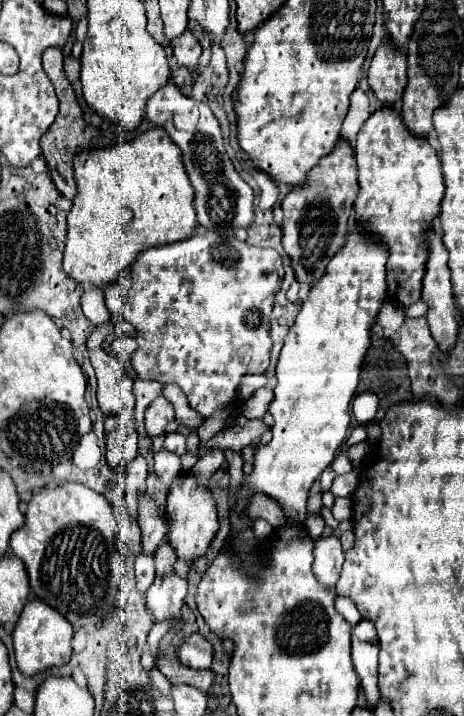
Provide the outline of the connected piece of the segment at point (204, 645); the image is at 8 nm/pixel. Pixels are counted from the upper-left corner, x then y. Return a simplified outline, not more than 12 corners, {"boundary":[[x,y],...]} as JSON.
{"boundary":[[199,633],[179,645],[179,661],[211,669],[213,649]]}

